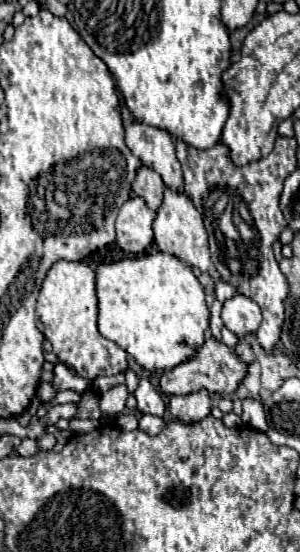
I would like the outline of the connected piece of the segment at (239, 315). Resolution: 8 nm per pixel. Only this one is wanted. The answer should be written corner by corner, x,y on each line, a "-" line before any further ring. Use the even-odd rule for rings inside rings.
234,295
222,305
222,321
234,335
248,335
260,325
260,307
244,295

